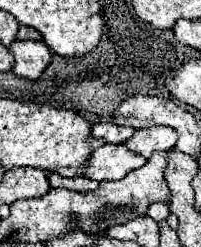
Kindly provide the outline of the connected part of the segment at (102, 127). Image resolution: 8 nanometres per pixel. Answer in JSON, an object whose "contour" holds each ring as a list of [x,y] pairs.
{"contour":[[[112,122],[94,124],[94,126],[92,126],[94,138],[102,138],[104,142],[110,142],[110,144],[124,144],[126,138],[130,138],[130,132],[134,132],[134,130],[132,130],[132,128],[116,126],[116,124],[112,124]]]}

